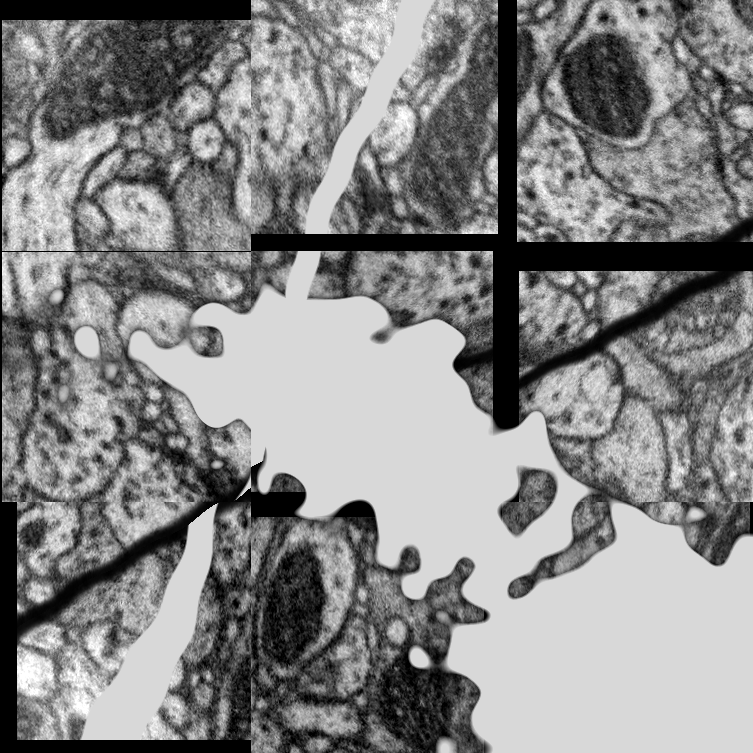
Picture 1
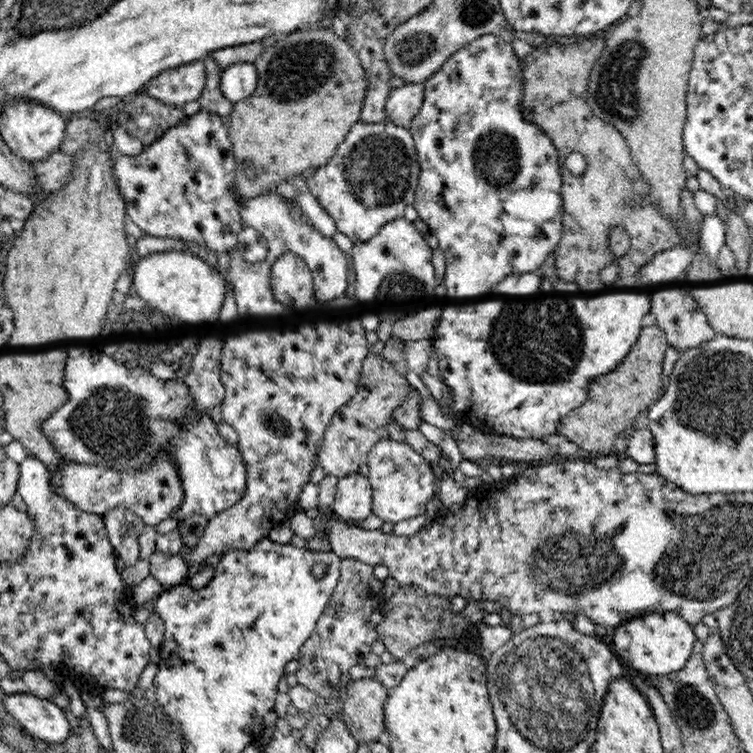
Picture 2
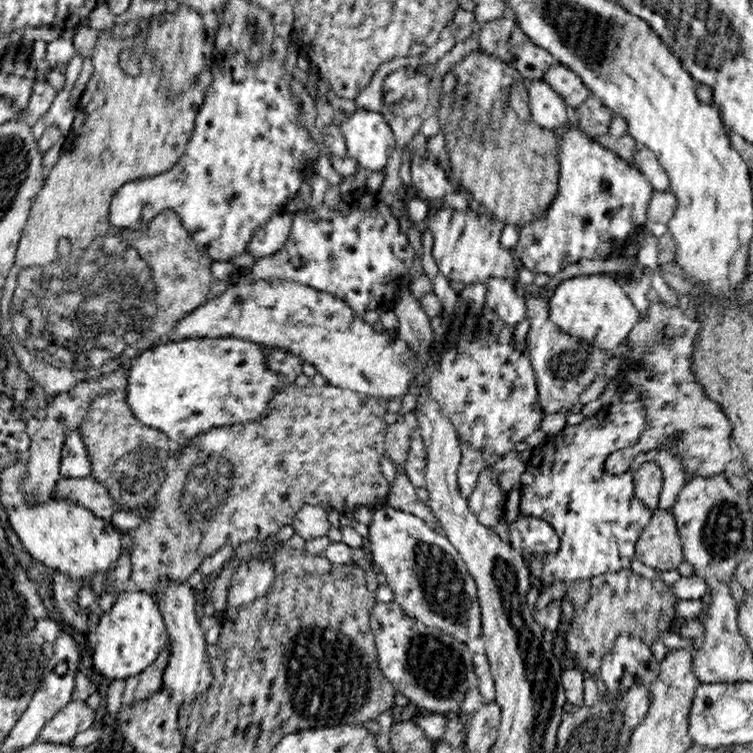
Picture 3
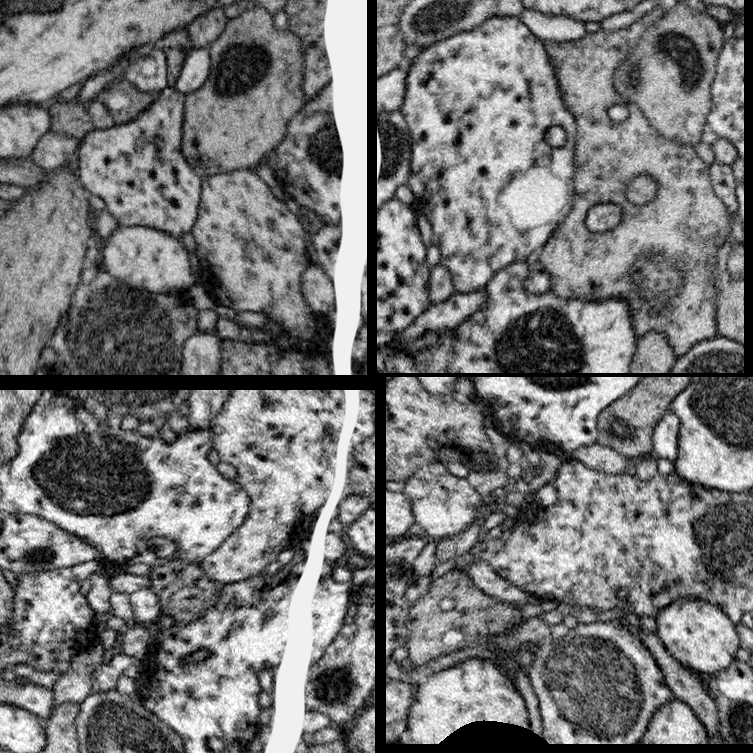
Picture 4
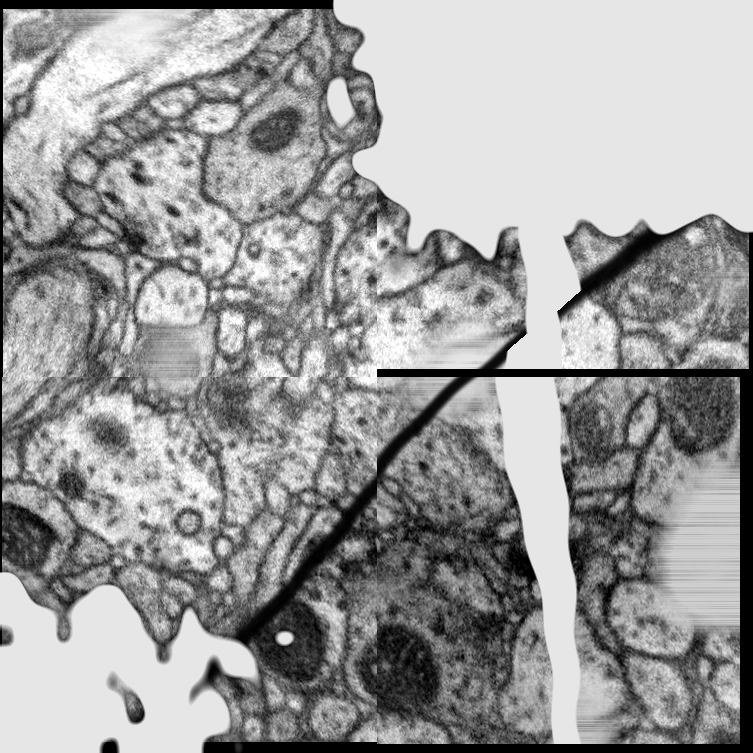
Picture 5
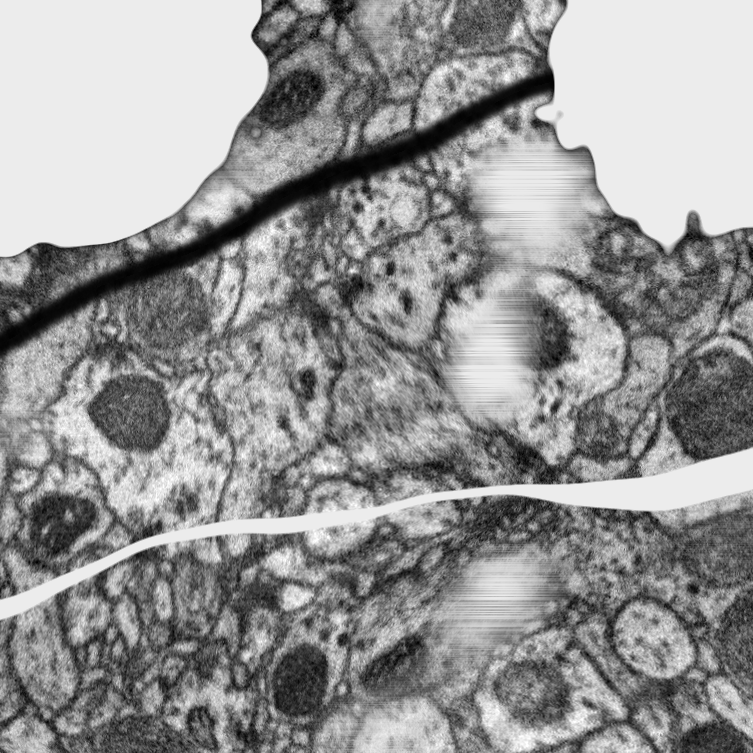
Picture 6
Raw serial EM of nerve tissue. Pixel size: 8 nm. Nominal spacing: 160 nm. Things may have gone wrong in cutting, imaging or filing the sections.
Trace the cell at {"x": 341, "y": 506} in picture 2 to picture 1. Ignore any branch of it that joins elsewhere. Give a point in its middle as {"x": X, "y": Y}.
{"x": 309, "y": 586}

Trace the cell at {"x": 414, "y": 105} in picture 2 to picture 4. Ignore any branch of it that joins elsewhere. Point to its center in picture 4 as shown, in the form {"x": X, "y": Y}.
{"x": 387, "y": 94}

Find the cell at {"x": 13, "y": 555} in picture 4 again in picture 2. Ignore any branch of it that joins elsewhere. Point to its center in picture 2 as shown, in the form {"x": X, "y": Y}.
{"x": 154, "y": 494}

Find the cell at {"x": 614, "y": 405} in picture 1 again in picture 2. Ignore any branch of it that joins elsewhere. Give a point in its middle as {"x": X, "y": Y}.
{"x": 518, "y": 345}

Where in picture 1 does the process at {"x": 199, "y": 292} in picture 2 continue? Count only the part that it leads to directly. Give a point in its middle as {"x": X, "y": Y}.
{"x": 164, "y": 334}

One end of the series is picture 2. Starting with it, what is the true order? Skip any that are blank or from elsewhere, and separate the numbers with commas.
2, 4, 6, 5, 3, 1

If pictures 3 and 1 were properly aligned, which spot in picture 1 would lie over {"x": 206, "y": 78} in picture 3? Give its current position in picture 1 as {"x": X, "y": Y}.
{"x": 573, "y": 114}

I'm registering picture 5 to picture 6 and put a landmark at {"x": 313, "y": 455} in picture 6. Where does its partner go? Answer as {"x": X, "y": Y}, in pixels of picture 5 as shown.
{"x": 311, "y": 483}

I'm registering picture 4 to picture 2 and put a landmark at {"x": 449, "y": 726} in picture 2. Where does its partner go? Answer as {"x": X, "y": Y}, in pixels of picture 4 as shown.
{"x": 485, "y": 715}

